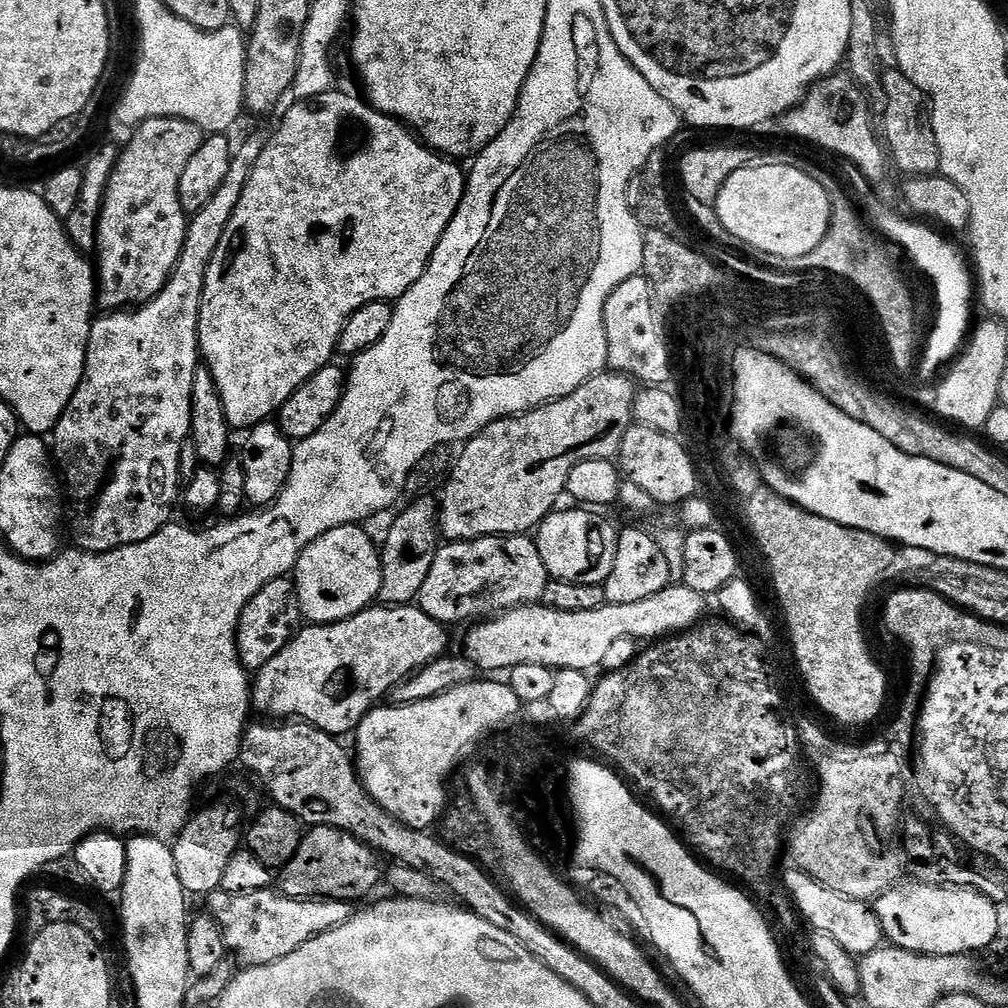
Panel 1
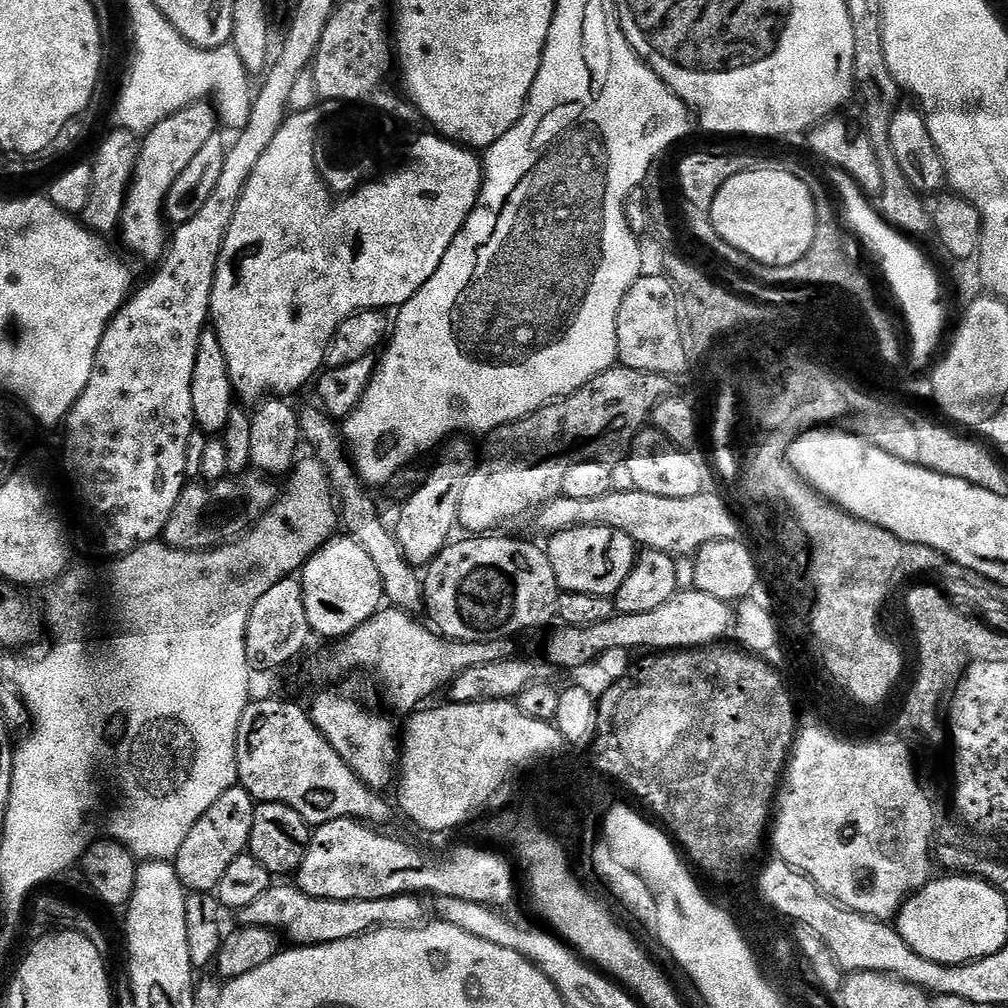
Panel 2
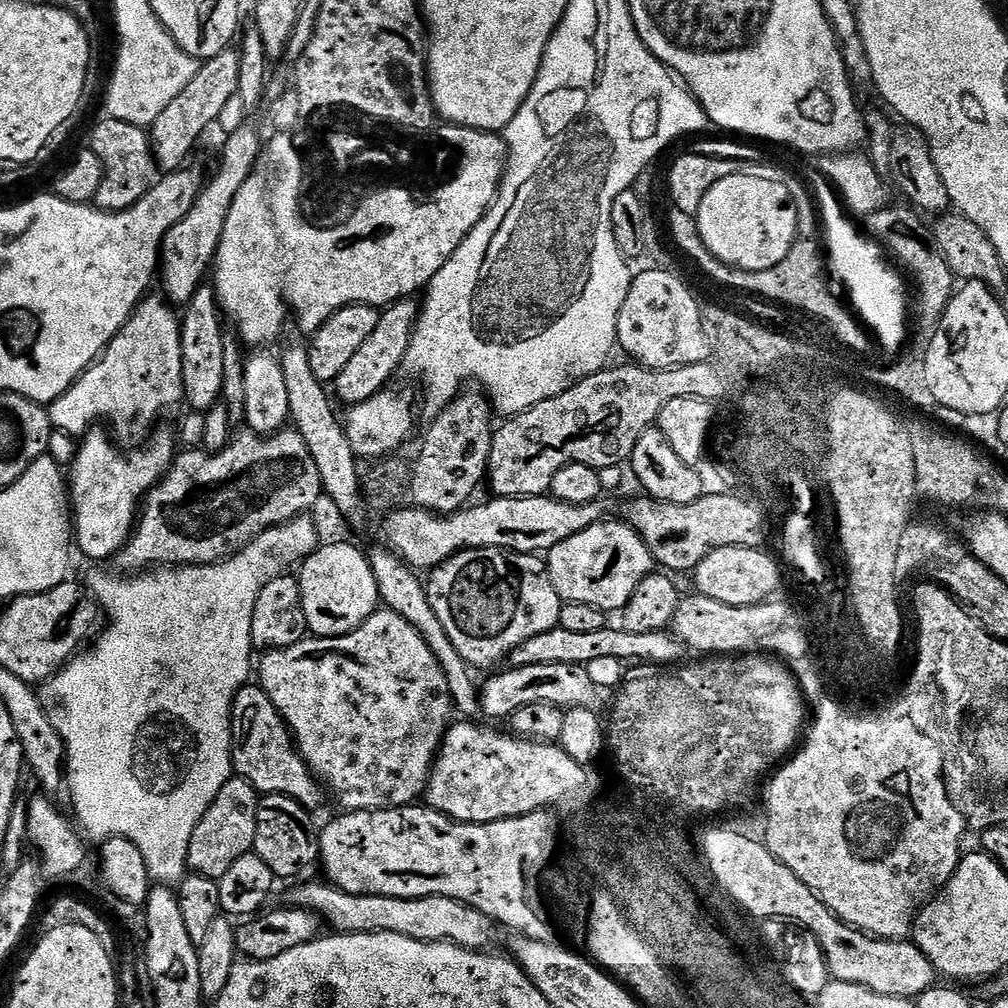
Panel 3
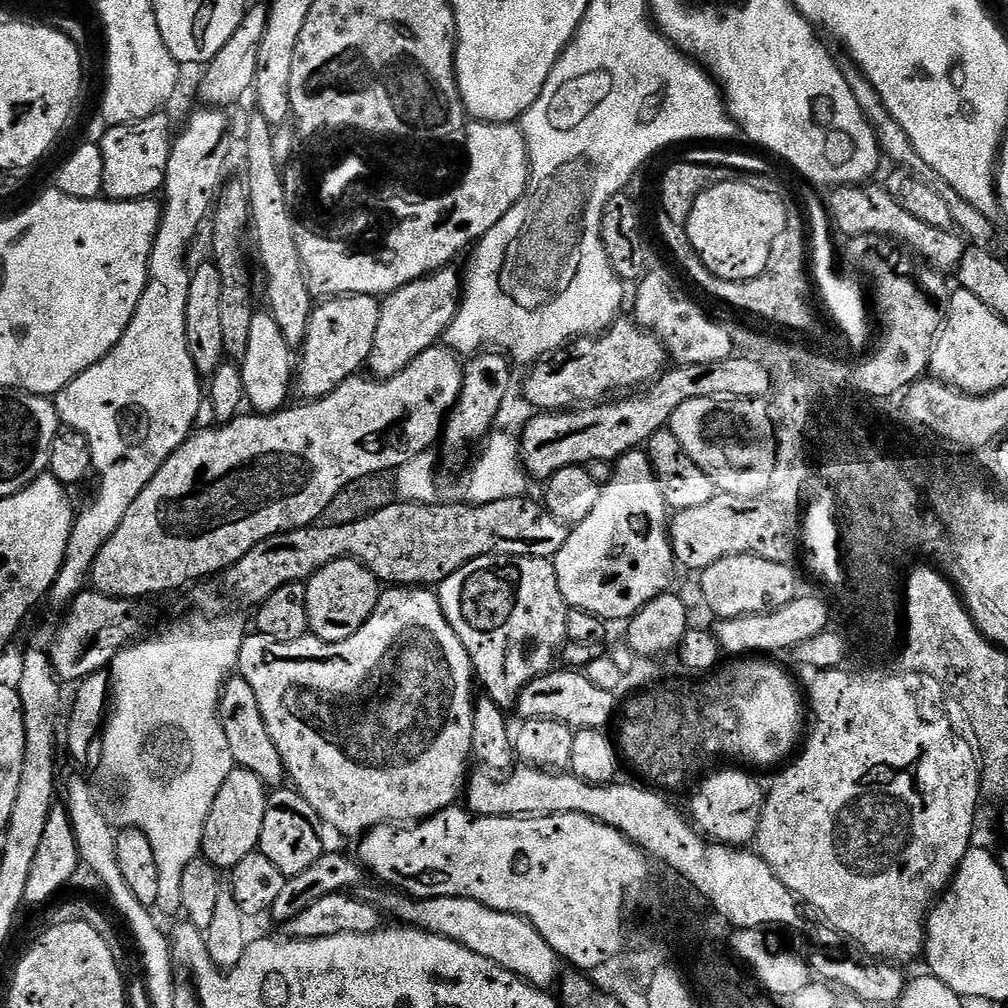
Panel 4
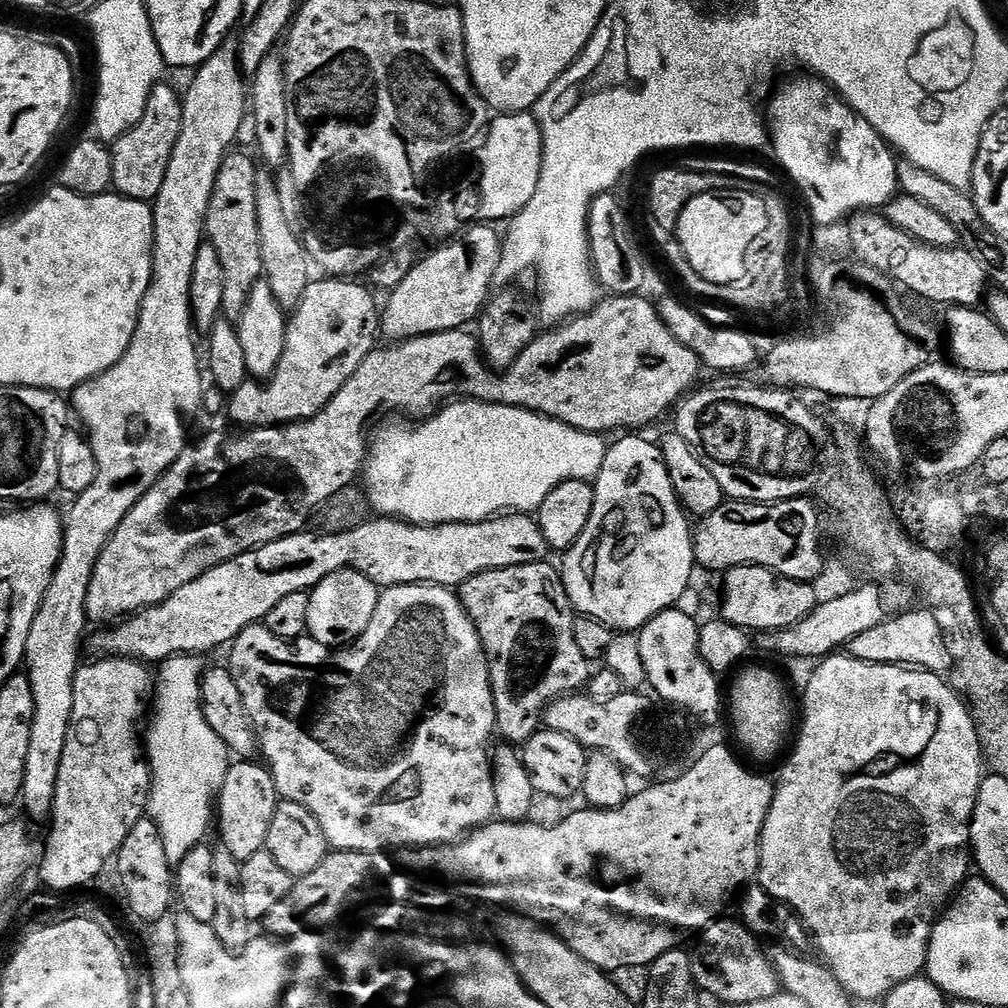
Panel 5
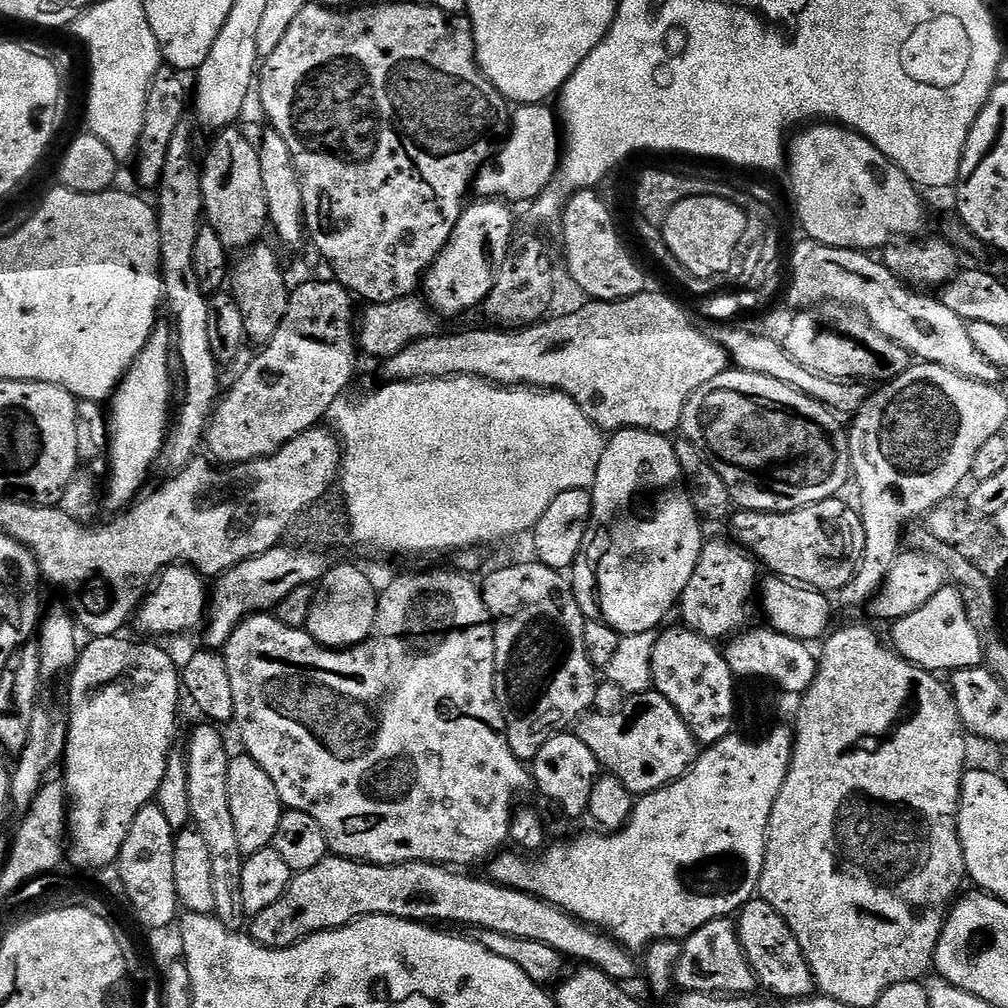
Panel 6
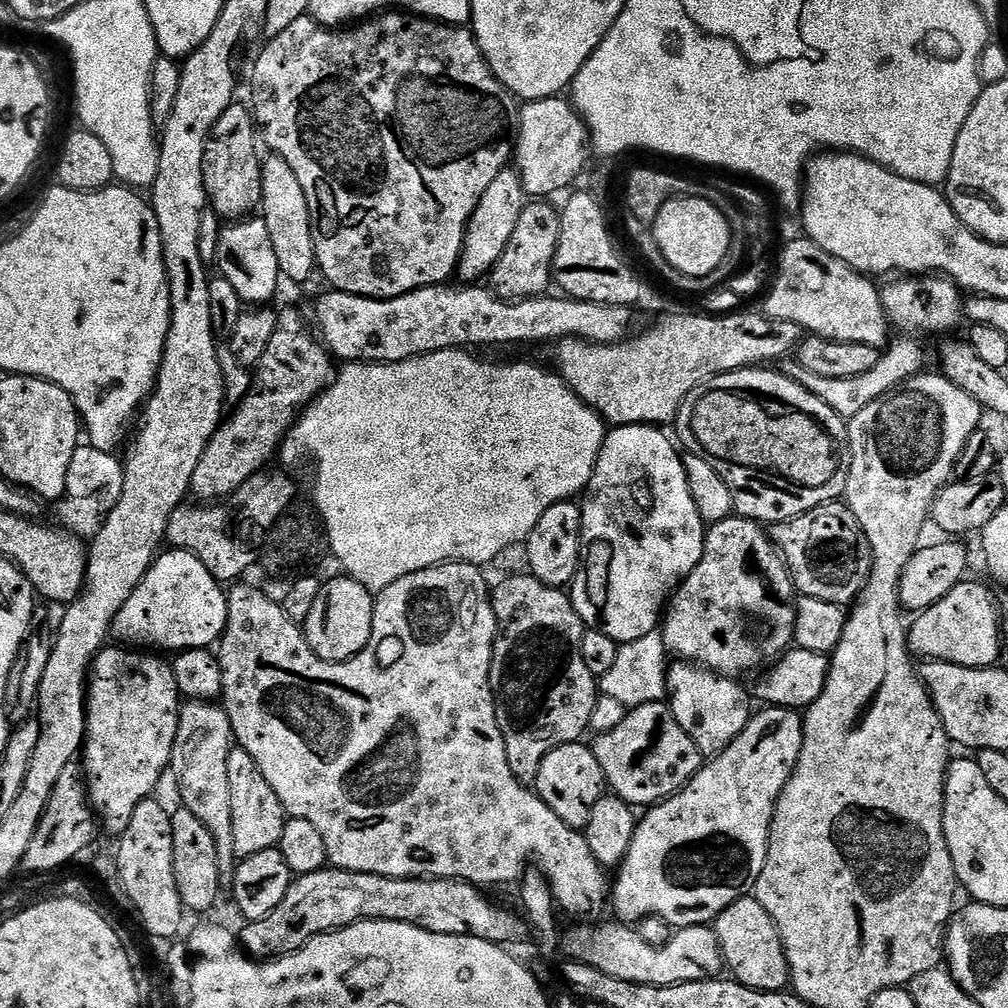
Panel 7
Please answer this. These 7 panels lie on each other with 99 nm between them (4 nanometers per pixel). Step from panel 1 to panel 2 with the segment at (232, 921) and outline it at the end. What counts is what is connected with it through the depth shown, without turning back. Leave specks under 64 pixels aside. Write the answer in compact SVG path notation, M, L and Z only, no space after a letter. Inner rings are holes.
M276 882L266 890L266 894L261 894L255 902L250 902L250 906L239 909L238 916L241 925L274 928L293 945L311 946L356 938L378 928L411 928L419 925L425 919L424 904L420 900L423 899L416 894L353 900L314 898L291 883Z

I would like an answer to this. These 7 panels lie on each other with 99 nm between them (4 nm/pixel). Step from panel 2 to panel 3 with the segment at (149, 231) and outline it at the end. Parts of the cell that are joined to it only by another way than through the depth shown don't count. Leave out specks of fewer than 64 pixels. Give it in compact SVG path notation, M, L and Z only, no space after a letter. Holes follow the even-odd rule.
M229 50L218 54L214 58L203 61L197 67L194 78L158 114L155 124L151 125L152 151L156 153L156 163L165 173L177 171L189 163L188 155L196 148L196 143L204 136L204 131L215 122L219 116L223 117L228 110L228 103L238 95L240 81L239 51Z

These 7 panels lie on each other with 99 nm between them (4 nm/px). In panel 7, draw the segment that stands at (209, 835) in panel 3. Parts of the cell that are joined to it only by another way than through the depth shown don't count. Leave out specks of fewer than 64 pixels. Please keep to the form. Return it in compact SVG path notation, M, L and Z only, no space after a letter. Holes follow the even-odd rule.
M239 746L233 747L230 754L230 794L234 806L234 842L237 857L243 858L262 854L262 850L270 850L279 845L286 813L282 802L278 802L278 794L270 790L270 782L262 778L262 770L258 770L258 762L246 754Z

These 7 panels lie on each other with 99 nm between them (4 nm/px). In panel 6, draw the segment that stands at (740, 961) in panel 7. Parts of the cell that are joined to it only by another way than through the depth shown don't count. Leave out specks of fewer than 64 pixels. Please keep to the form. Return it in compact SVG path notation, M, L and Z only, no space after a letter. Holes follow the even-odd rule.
M753 898L740 909L735 921L736 935L744 951L744 959L748 961L751 975L755 977L768 992L781 996L784 1002L803 1000L813 995L816 980L812 977L810 966L802 954L802 946L798 946L798 938L794 938L794 930L770 906L759 898Z

